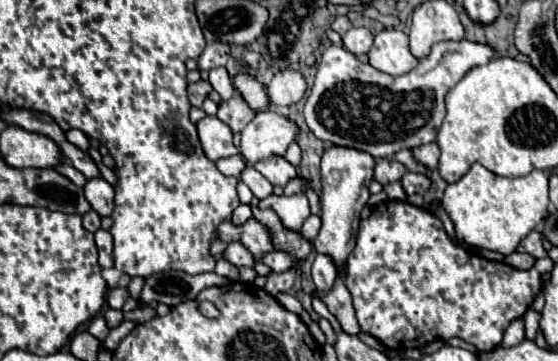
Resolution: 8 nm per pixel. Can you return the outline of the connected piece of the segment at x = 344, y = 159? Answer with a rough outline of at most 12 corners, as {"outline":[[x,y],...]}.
{"outline":[[329,145],[321,159],[315,251],[343,267],[375,159]]}

